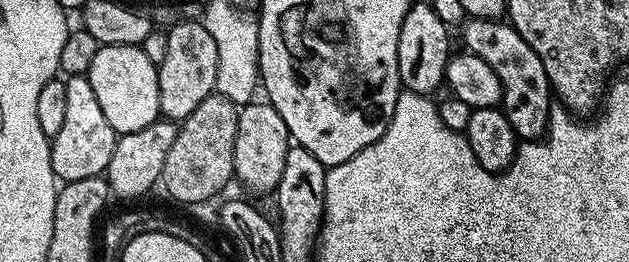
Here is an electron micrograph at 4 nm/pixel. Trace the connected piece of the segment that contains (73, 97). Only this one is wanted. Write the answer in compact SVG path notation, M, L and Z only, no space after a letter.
M86 76L66 77L65 86L65 126L51 140L51 161L56 177L60 181L80 180L90 176L103 176L109 166L109 158L113 158L113 150L117 133L113 126L109 126L109 118L105 118L105 113L101 110L101 105L97 103L97 94L93 94L93 86L87 81Z

